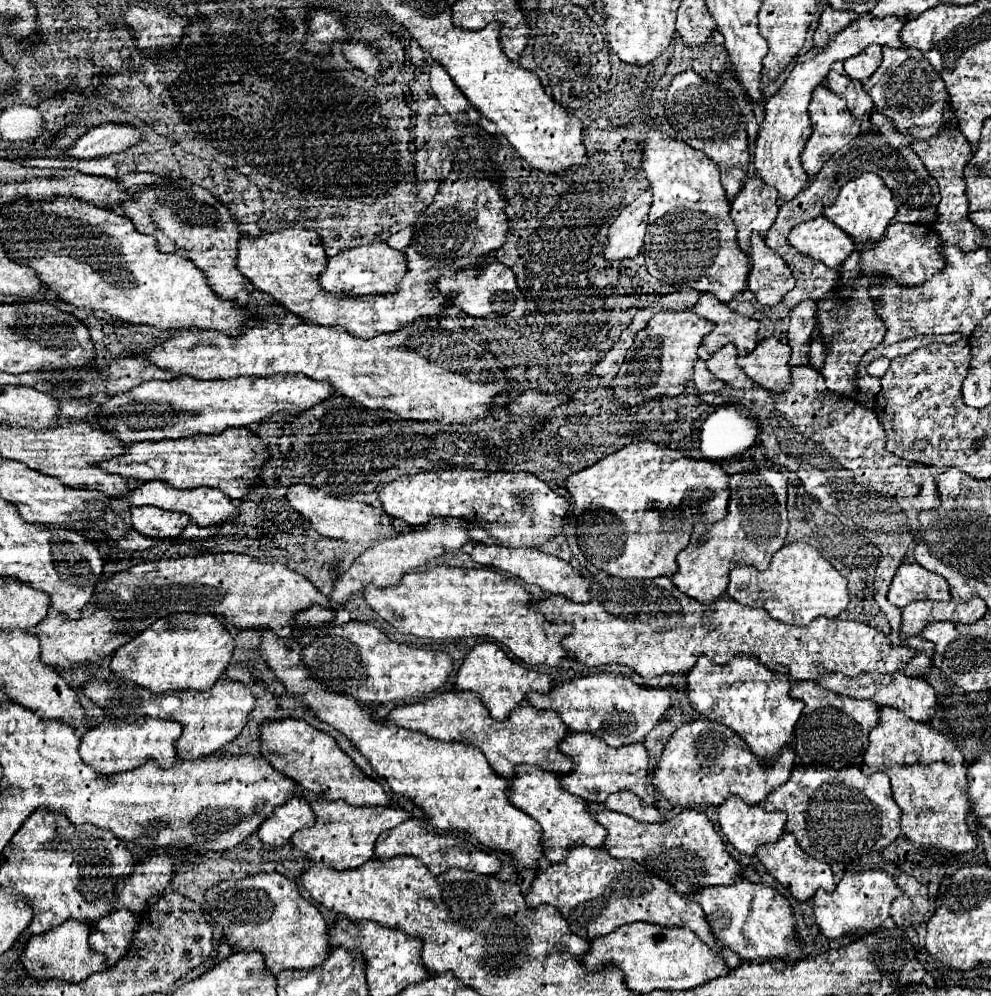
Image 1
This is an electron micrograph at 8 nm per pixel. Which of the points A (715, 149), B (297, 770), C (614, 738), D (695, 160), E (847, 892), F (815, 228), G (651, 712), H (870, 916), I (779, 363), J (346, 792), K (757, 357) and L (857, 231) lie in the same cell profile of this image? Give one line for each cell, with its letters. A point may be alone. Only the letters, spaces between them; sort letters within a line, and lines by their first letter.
A
B J
C G
D
E H
F
I K
L

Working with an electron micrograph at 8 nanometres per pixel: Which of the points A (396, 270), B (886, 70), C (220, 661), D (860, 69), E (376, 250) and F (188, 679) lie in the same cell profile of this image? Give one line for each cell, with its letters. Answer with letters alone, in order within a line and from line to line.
A E
B
C F
D

